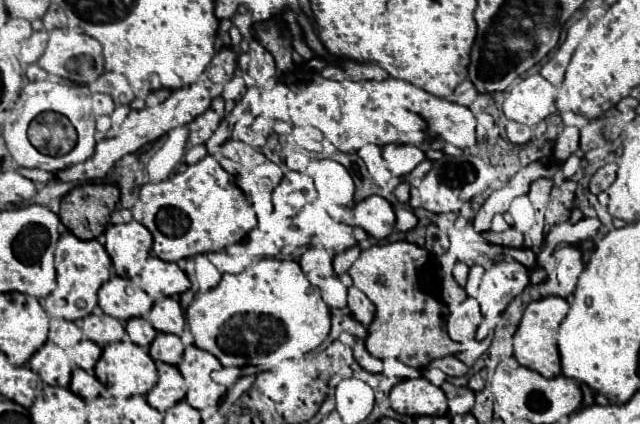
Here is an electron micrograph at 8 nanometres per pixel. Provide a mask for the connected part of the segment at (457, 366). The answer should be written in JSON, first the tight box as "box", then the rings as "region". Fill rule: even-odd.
{"box":[430,357,468,377],"region":[[[440,357],[440,359],[434,359],[430,363],[430,367],[442,369],[448,377],[460,377],[460,375],[466,375],[468,373],[468,367],[460,359],[456,359],[456,357]]]}

